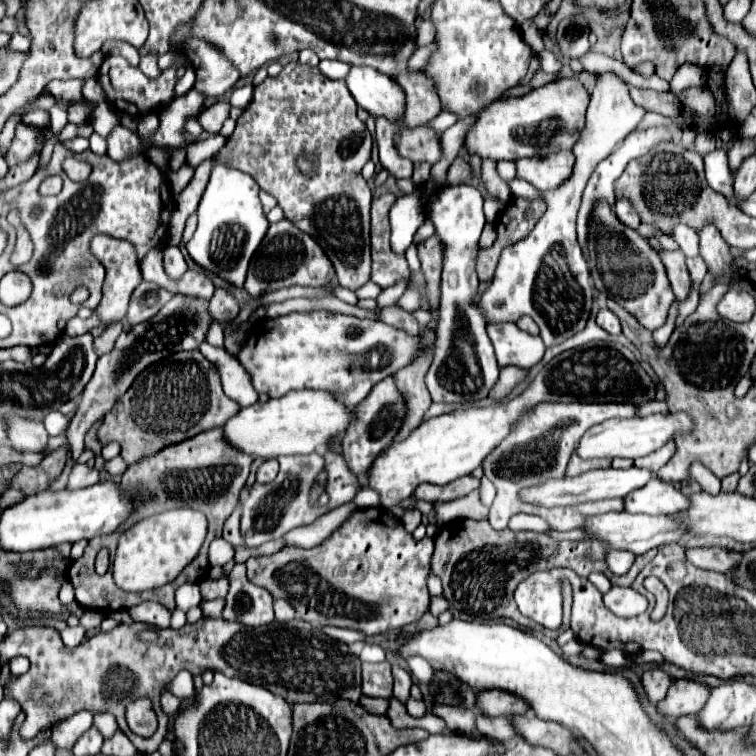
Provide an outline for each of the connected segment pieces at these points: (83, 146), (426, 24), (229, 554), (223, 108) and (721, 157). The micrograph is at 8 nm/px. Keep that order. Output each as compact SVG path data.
M77 136L77 138L71 138L71 140L67 140L67 142L63 142L71 152L75 152L75 154L79 154L79 152L83 152L83 150L89 150L89 140L87 138L81 138L81 136Z
M425 16L425 20L419 20L419 24L417 24L417 32L419 32L419 36L417 36L417 46L425 46L425 44L433 42L435 36L437 36L435 22L433 22L429 16Z
M217 538L211 542L211 546L209 546L209 564L211 566L225 566L227 562L233 560L233 556L235 556L235 550L227 540Z
M217 100L215 104L211 104L209 108L205 108L197 116L199 124L203 126L203 130L211 132L211 134L217 134L227 118L229 118L229 102L227 100Z
M713 150L711 154L705 156L705 174L709 186L723 194L725 198L733 198L733 182L731 182L731 172L727 166L727 152L725 150Z

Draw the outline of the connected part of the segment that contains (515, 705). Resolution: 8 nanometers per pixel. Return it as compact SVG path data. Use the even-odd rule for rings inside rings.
M483 690L477 698L477 706L487 716L511 716L511 714L525 714L529 704L521 700L521 696L511 694L507 690Z

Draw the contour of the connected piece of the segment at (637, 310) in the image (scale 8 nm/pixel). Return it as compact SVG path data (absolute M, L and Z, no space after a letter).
M597 200L593 206L587 232L587 256L595 288L633 314L647 330L653 332L661 328L675 296L667 280L665 266L651 244L637 230L625 226L605 200Z

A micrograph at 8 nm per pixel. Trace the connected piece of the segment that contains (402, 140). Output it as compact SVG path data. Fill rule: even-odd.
M413 128L397 134L397 150L413 162L435 164L441 160L441 140L431 128Z

